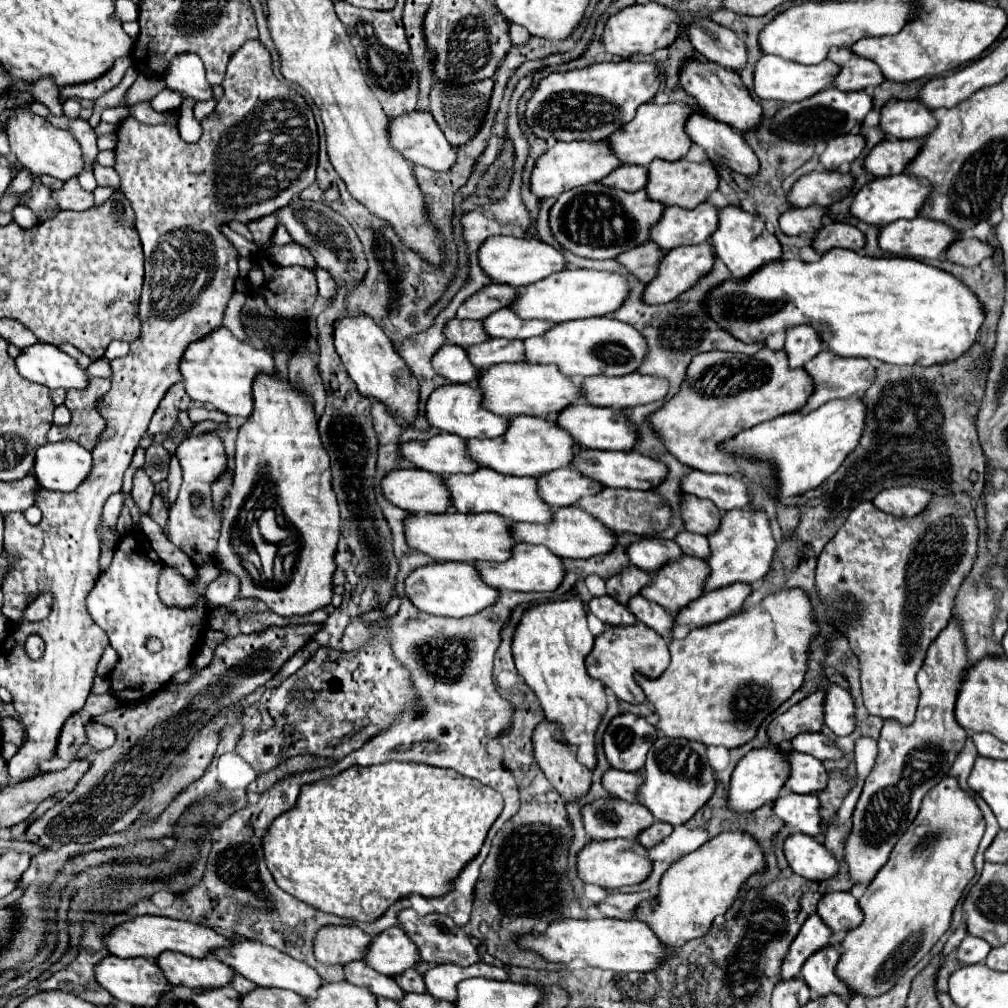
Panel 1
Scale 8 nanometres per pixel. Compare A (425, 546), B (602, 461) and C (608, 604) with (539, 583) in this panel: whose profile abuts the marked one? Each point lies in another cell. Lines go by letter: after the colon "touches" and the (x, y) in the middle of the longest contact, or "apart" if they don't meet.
A: touches (497, 560)
B: apart
C: apart

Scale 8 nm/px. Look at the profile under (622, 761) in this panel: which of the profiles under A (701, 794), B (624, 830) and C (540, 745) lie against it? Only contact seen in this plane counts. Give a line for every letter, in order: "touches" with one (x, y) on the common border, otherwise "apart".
A: touches (646, 755)
B: apart
C: apart

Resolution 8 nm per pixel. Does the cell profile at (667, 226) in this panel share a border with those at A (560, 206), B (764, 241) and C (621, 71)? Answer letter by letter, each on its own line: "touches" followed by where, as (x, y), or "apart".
A: touches (657, 223)
B: touches (718, 225)
C: apart

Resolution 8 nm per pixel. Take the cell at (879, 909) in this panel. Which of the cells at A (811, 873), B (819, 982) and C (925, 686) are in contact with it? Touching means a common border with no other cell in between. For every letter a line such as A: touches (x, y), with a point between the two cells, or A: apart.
A: apart
B: touches (838, 974)
C: touches (906, 829)

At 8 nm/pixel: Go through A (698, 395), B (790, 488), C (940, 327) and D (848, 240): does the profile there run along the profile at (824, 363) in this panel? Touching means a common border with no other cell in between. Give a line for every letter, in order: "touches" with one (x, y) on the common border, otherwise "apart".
A: touches (814, 385)
B: touches (829, 401)
C: touches (834, 352)
D: apart

